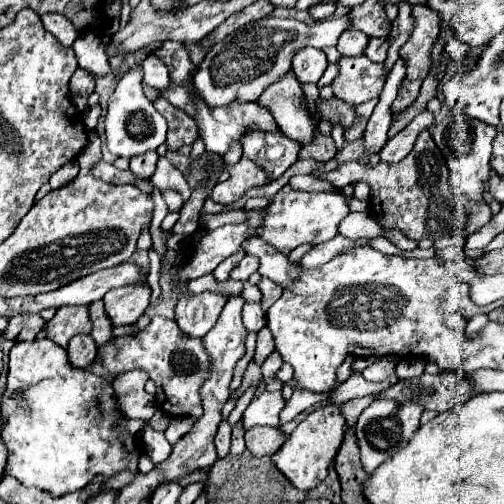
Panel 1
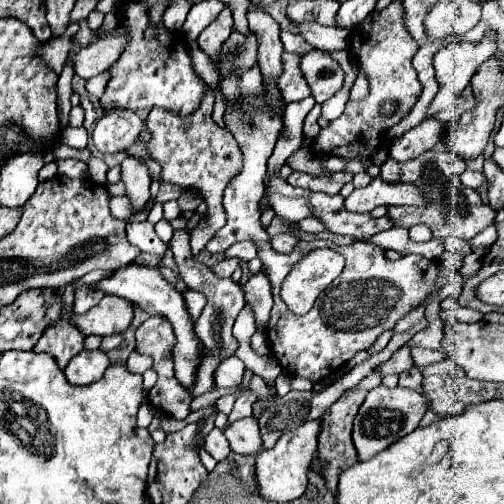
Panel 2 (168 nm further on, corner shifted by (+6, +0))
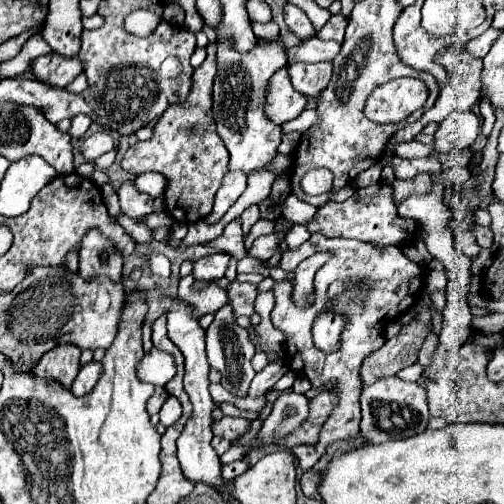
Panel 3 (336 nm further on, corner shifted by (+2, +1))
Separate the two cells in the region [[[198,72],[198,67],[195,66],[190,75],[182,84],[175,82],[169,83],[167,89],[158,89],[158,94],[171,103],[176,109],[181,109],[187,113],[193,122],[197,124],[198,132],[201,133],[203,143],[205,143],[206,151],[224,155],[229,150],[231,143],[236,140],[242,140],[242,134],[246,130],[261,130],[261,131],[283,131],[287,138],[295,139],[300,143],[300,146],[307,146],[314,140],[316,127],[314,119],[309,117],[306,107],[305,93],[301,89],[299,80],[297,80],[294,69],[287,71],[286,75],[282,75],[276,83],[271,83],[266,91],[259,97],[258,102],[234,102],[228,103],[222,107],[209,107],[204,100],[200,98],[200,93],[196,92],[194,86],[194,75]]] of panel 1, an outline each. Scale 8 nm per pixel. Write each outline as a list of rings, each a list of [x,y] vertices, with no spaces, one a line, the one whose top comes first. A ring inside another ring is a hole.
[[[195,66],[190,75],[182,84],[176,84],[175,82],[169,83],[167,89],[158,89],[158,94],[171,103],[176,109],[181,109],[184,113],[187,113],[193,122],[197,124],[198,132],[201,133],[203,143],[205,143],[206,151],[209,153],[216,153],[217,155],[224,155],[229,150],[231,143],[236,140],[242,140],[242,134],[246,130],[261,130],[261,131],[275,131],[278,130],[277,122],[273,118],[273,115],[258,102],[240,102],[234,100],[234,102],[228,103],[222,107],[209,107],[204,100],[200,98],[200,93],[196,92],[194,86],[194,75],[198,72],[198,67]]]
[[[290,69],[276,83],[271,83],[258,100],[273,115],[278,130],[283,131],[287,138],[295,139],[300,146],[310,145],[316,133],[305,96],[294,69]]]

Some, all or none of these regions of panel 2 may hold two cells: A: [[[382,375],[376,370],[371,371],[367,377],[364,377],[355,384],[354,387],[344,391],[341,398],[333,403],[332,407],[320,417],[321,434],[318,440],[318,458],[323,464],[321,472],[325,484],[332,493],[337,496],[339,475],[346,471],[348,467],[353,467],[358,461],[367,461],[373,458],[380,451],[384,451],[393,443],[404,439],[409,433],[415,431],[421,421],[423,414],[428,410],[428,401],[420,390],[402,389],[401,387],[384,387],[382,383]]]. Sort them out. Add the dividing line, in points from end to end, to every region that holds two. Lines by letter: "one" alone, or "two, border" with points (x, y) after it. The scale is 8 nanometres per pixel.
A: two, border (380, 385), (375, 386), (364, 397), (353, 419), (351, 437), (359, 460)

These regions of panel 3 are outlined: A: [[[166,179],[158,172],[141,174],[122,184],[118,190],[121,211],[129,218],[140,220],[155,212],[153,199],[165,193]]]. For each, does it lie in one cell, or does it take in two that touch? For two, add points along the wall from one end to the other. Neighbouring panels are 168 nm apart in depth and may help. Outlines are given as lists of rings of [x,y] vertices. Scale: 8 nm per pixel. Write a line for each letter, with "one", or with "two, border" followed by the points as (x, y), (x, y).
A: two, border (133, 180), (133, 184), (138, 190), (148, 193), (153, 198)

